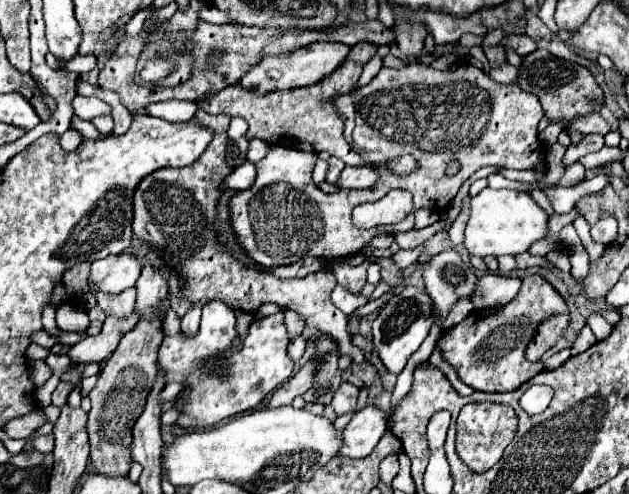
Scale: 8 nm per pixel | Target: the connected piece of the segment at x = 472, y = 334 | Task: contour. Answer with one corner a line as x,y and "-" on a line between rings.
531,274
523,278
519,294
509,304
473,310
461,324
449,330
437,346
467,386
481,392
513,392
543,370
541,362
529,362
525,358
525,350
537,326
557,314
569,314
563,296
543,276

